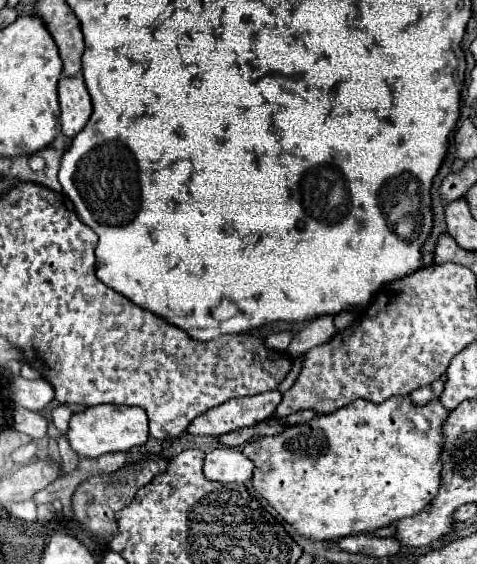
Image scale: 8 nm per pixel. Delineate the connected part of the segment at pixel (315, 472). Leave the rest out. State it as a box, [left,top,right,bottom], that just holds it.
[242,397,448,541]

